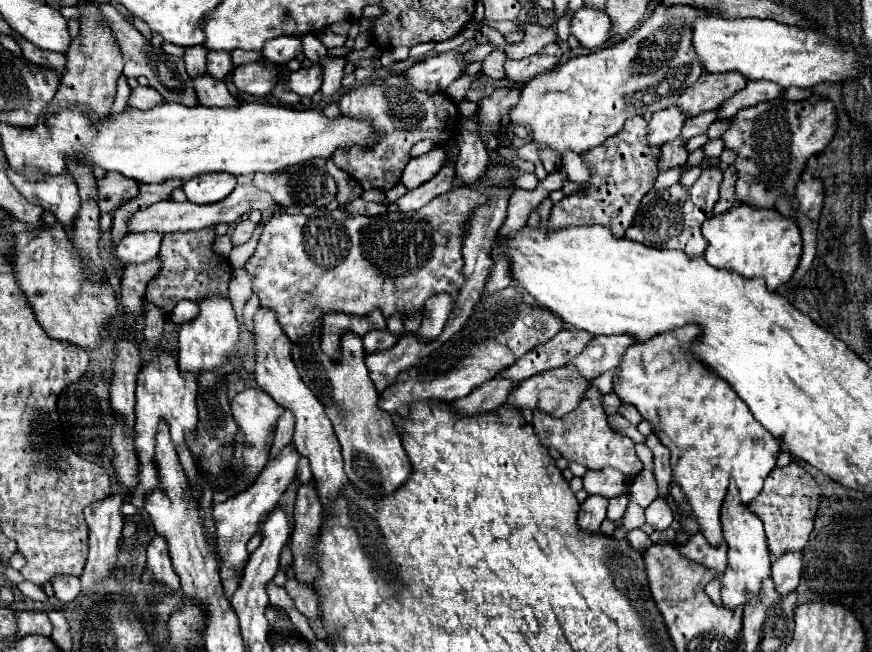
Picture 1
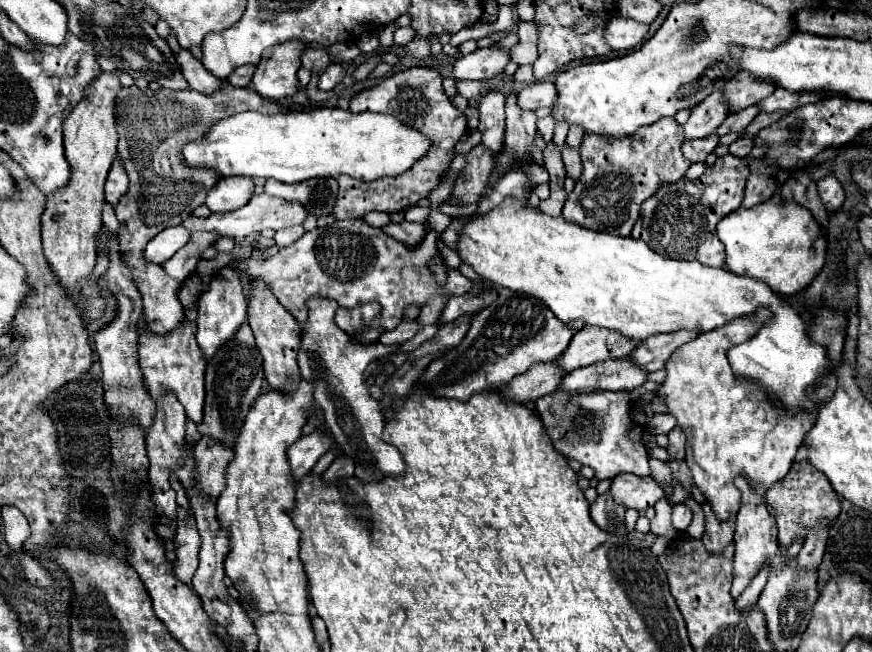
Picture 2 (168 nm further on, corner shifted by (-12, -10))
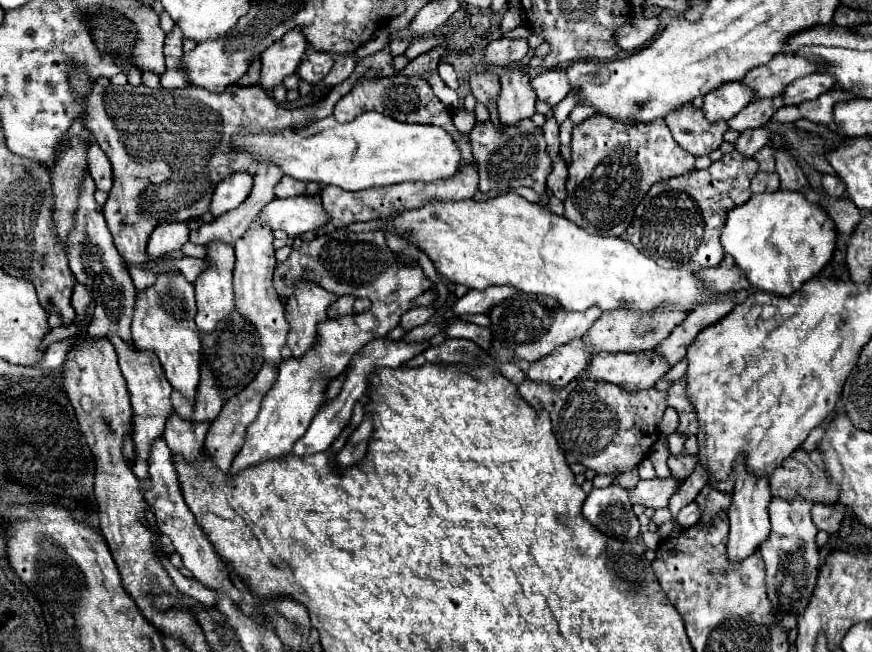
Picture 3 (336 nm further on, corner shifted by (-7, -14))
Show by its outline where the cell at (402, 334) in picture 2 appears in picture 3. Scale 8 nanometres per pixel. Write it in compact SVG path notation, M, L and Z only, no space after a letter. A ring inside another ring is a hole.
M416 306L416 308L412 308L412 310L408 310L408 312L404 314L400 326L402 326L404 330L412 330L412 328L416 328L416 326L422 326L430 316L434 316L434 312L436 312L436 310L434 310L432 306Z

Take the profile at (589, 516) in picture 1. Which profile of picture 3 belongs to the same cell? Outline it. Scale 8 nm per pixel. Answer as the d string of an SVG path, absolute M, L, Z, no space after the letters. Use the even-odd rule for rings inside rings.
M616 484L592 488L582 512L608 538L634 540L640 534L640 522L632 512L628 490Z

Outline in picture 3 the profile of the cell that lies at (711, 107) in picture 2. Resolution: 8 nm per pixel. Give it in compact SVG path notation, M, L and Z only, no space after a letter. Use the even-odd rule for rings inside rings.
M726 82L704 96L702 110L710 122L730 120L744 106L748 106L748 102L752 102L752 94L752 88L748 88L744 82Z

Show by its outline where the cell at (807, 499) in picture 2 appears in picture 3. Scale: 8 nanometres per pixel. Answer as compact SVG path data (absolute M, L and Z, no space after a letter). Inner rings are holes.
M802 448L794 450L790 454L790 458L786 458L780 466L780 470L774 470L772 476L770 476L770 488L772 488L772 494L774 496L780 496L780 498L790 498L790 496L804 496L808 500L814 500L814 502L826 502L826 504L834 504L838 500L838 492L840 492L840 486L832 484L832 480L828 478L826 474L826 468L824 468L824 454L814 450L814 452L804 452Z

